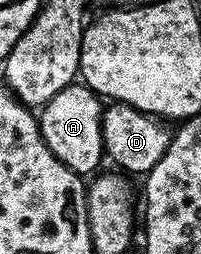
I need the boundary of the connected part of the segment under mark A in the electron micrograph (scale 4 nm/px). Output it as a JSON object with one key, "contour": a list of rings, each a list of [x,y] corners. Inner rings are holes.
{"contour":[[[73,83],[58,91],[54,99],[50,99],[38,109],[42,139],[50,147],[50,151],[54,151],[58,160],[66,163],[66,167],[70,167],[70,171],[74,171],[82,179],[95,174],[101,168],[99,165],[105,164],[106,161],[102,139],[104,107],[105,102],[100,94],[83,83]]]}

